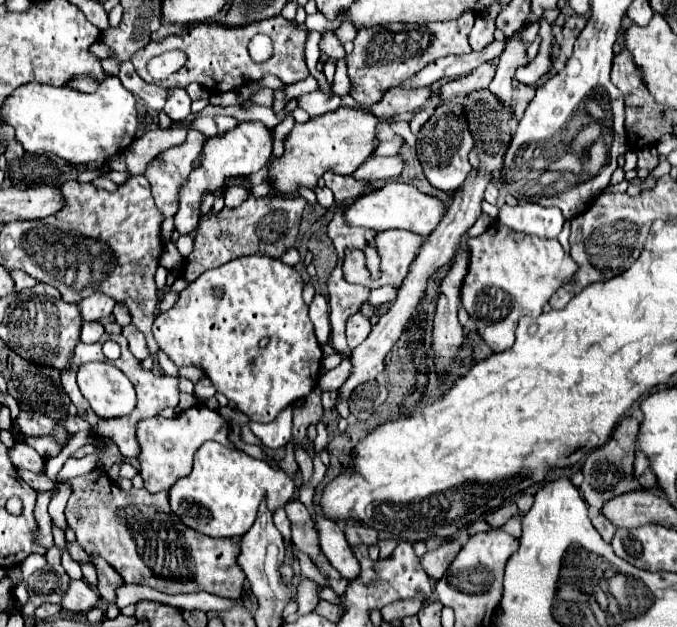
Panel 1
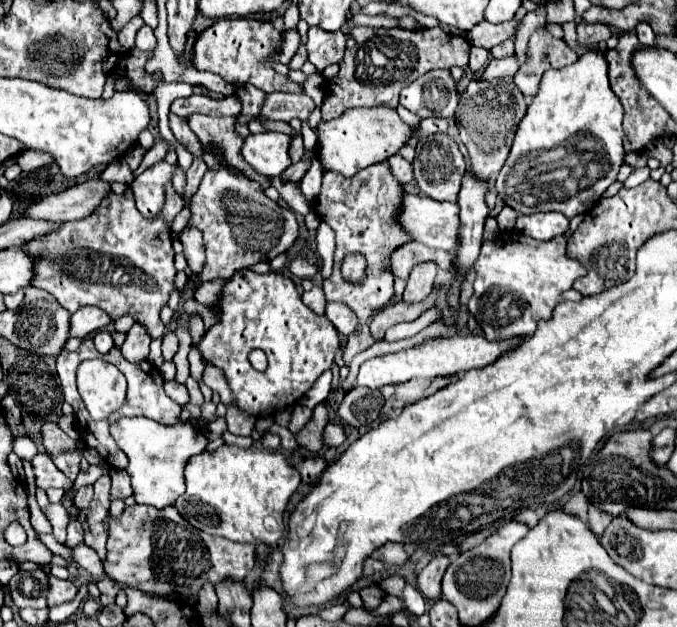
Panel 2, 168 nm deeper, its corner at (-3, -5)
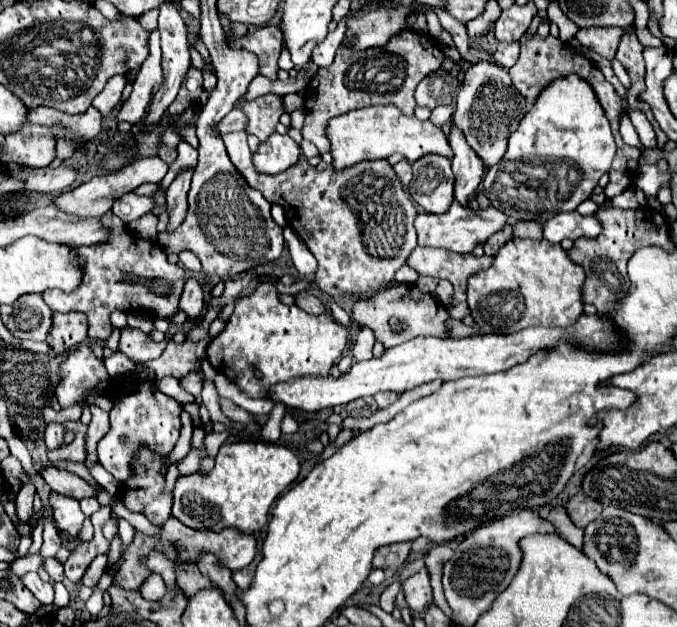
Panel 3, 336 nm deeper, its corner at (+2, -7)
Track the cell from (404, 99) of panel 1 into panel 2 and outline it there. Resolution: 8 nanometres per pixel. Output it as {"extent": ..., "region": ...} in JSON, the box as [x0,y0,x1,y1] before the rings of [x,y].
{"extent":[400,70,458,118],"region":[[[432,70],[420,76],[420,80],[414,80],[412,88],[402,90],[400,104],[420,118],[450,118],[458,106],[456,82],[448,70]]]}

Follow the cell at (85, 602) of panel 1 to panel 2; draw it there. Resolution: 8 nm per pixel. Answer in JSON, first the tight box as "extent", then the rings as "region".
{"extent":[48,578,76,606],"region":[[[54,578],[48,582],[48,606],[56,606],[62,602],[70,602],[76,596],[76,586],[70,580]]]}

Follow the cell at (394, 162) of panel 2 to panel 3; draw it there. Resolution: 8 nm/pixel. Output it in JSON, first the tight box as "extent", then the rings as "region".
{"extent":[393,160,411,186],"region":[[[407,160],[397,162],[397,164],[393,166],[393,170],[397,172],[397,176],[399,176],[399,180],[403,182],[403,186],[405,186],[405,184],[409,184],[409,180],[411,180],[411,164],[409,164]]]}

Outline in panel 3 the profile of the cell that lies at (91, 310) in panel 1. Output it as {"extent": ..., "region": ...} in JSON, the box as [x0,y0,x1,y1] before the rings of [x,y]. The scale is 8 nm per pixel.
{"extent":[49,312,87,354],"region":[[[55,312],[53,330],[49,334],[49,346],[55,354],[67,352],[87,338],[87,316],[83,312]]]}

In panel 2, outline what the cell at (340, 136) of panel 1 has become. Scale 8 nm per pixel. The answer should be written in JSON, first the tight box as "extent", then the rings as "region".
{"extent":[318,108,418,176],"region":[[[352,108],[330,122],[320,122],[318,130],[318,148],[320,162],[326,170],[336,170],[342,176],[354,176],[356,172],[388,160],[388,156],[396,154],[410,140],[418,140],[418,126],[406,124],[396,108]]]}

